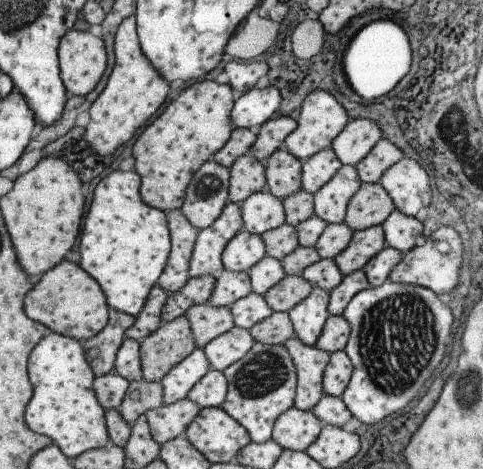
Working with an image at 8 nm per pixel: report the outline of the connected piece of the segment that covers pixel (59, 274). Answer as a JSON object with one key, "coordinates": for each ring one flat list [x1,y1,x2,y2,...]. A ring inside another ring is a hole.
{"coordinates":[[65,260,39,276,39,282,23,298,27,318,41,322,54,333,80,342,95,336,106,325,108,309,105,295,97,282,78,264,75,266]]}

